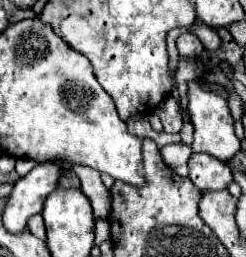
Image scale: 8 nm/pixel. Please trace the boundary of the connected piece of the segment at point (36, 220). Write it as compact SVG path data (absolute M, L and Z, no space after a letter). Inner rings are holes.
M41 213L33 215L29 221L27 221L27 227L31 233L35 233L39 239L45 239L45 227L43 227L43 217Z

